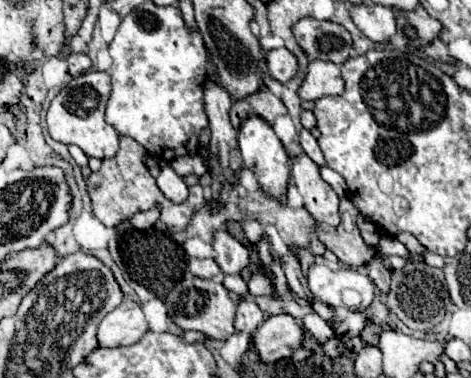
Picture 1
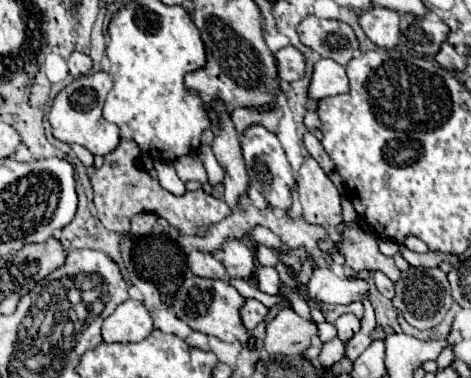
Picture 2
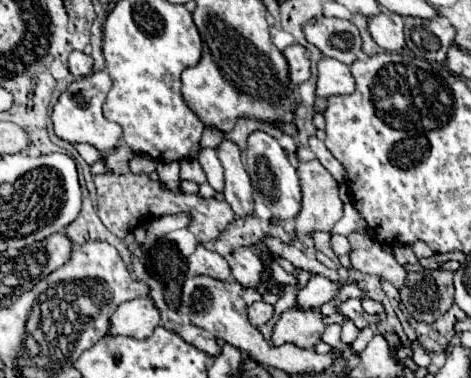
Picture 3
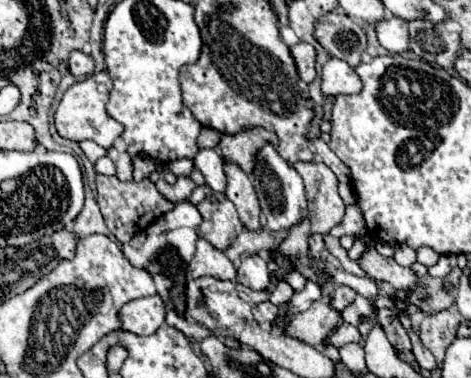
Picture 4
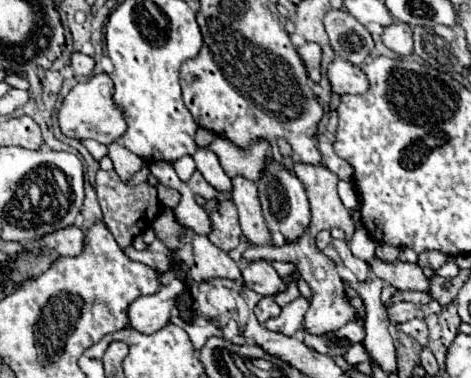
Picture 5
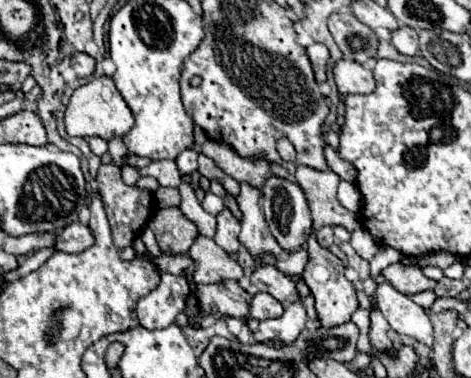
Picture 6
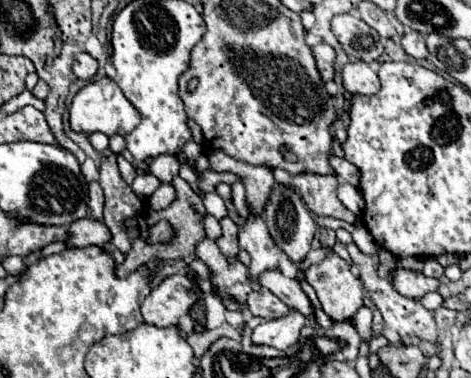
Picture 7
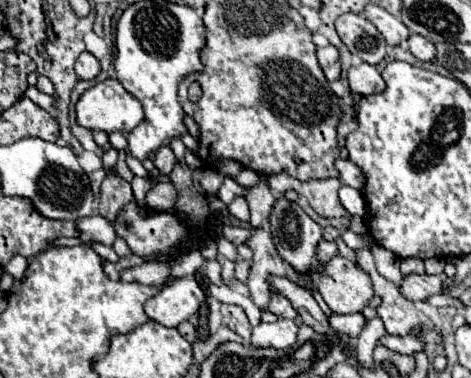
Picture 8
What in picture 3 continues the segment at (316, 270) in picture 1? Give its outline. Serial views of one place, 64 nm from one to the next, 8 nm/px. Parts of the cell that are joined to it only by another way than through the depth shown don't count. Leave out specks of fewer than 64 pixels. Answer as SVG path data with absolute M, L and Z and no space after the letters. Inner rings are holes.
M312 276L308 280L308 284L296 294L296 304L300 308L314 308L314 306L326 304L336 294L338 294L338 290L336 290L334 282L322 278L322 276Z

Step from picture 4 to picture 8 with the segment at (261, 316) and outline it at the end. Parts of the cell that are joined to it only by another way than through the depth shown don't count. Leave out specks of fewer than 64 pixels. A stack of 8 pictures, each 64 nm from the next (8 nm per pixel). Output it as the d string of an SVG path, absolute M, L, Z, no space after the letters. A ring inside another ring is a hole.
M282 294L272 296L272 304L268 304L268 310L278 314L278 316L282 316L282 318L290 318L290 320L298 318L298 312L294 310L292 302L286 296L282 296Z

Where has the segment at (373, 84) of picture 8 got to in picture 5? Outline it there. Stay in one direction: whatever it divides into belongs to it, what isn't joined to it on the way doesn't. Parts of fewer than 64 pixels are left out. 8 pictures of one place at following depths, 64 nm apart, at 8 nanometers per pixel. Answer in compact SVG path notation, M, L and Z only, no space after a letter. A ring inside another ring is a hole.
M336 58L328 66L328 80L332 84L332 90L340 96L344 94L364 94L370 88L368 76L348 60Z

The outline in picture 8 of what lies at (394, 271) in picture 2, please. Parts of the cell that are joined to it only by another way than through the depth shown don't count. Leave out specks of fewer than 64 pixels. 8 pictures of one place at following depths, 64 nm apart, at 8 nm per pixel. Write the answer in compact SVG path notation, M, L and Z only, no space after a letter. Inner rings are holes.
M412 274L402 280L402 292L408 300L418 302L418 300L428 300L434 294L442 294L444 286L440 276L428 276L428 274Z

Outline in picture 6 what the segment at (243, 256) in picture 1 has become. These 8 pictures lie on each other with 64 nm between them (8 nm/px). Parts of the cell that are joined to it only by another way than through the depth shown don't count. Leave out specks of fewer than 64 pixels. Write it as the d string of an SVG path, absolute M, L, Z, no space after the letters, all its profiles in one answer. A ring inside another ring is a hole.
M268 264L268 266L262 266L262 268L254 270L250 280L260 292L268 292L268 294L272 294L276 300L280 300L284 304L302 302L292 278L284 276L274 264Z

